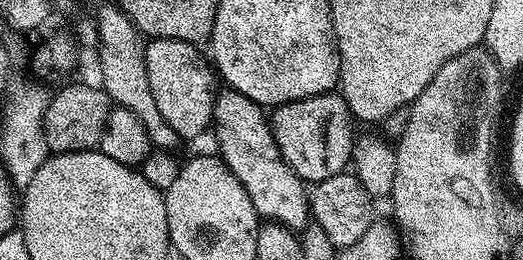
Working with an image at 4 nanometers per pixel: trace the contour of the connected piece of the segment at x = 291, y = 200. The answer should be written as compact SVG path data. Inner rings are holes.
M226 87L223 90L223 93L221 90L217 94L214 103L212 134L214 133L215 139L218 140L217 152L232 171L232 175L240 179L244 191L248 191L248 199L252 199L252 207L258 212L259 218L280 221L289 229L300 231L311 220L307 182L298 177L296 171L292 171L292 167L280 155L276 139L270 130L267 110L252 99L240 95L235 89Z

